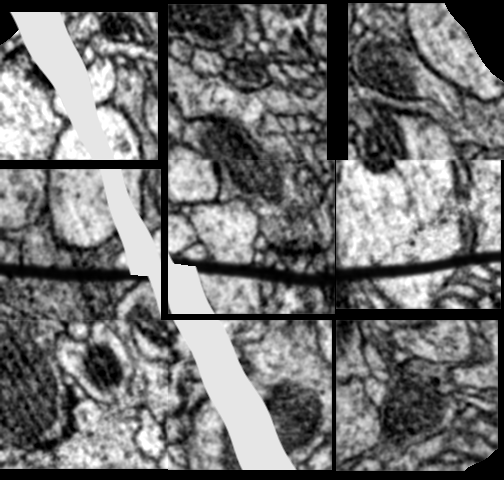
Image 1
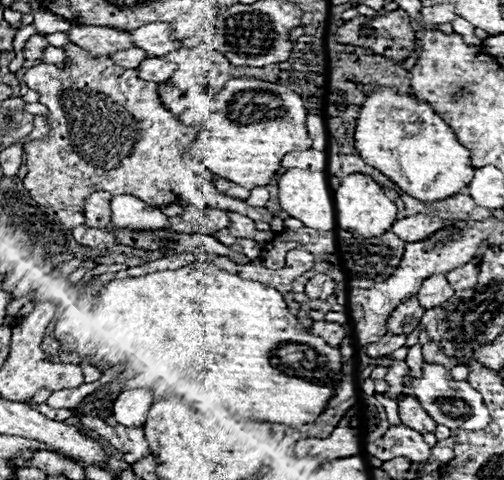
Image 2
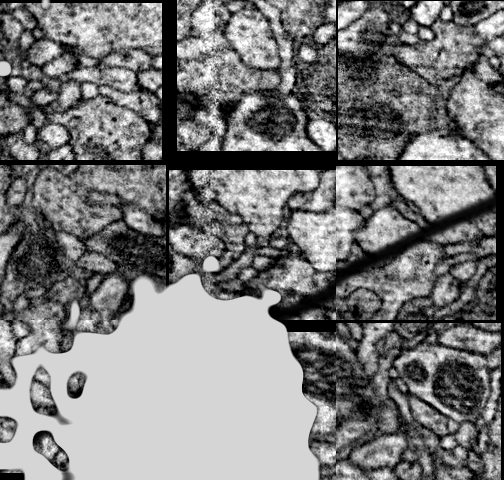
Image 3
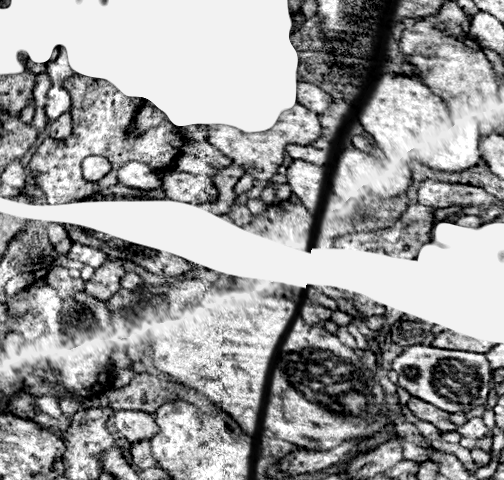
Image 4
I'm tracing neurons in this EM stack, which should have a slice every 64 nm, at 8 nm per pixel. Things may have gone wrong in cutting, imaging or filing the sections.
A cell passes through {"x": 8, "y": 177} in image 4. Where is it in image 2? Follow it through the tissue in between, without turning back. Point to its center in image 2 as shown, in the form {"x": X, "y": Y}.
{"x": 10, "y": 160}

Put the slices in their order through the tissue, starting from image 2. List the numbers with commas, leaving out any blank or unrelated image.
2, 1, 3, 4

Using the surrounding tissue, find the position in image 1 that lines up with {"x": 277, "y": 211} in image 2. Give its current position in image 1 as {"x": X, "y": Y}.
{"x": 258, "y": 259}

